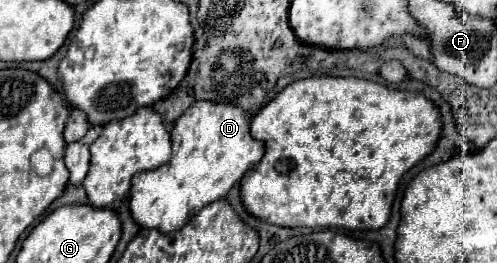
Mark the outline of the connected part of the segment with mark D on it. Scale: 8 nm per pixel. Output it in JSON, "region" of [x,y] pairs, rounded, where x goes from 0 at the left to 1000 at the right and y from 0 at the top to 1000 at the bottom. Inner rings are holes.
{"region":[[[398,380],[346,487],[342,608],[266,677],[262,798],[270,837],[286,867],[318,867],[330,890],[362,875],[410,783],[451,753],[531,578],[531,540],[503,517],[503,441],[495,418],[455,388]]]}

